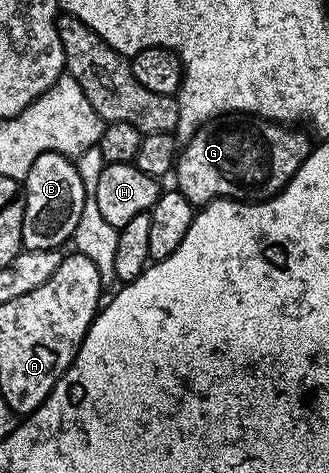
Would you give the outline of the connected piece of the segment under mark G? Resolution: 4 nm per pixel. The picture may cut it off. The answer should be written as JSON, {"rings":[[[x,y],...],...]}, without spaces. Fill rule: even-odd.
{"rings":[[[223,115],[216,119],[211,119],[204,123],[199,130],[180,148],[177,162],[175,164],[175,176],[177,175],[177,183],[175,183],[176,190],[183,193],[183,197],[187,197],[187,201],[191,201],[194,205],[204,205],[212,203],[215,199],[239,199],[242,201],[260,201],[269,199],[273,195],[277,195],[285,188],[291,181],[291,177],[295,177],[295,173],[299,169],[299,165],[303,165],[305,158],[309,156],[311,150],[311,142],[304,135],[304,130],[298,129],[293,125],[286,125],[284,123],[272,123],[269,119],[258,119],[247,115]]]}

